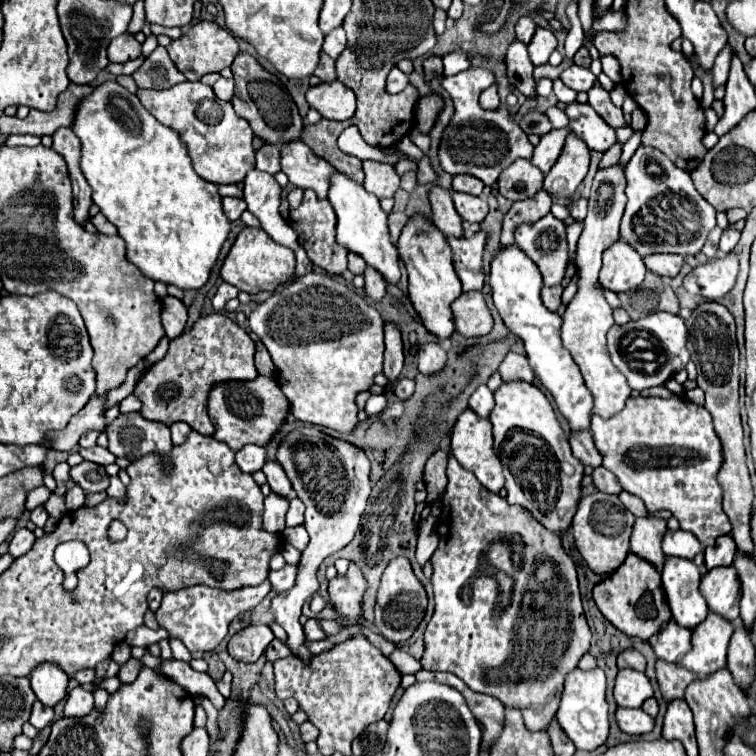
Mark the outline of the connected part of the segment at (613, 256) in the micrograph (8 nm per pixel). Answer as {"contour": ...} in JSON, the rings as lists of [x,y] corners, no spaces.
{"contour":[[[617,240],[605,250],[599,280],[613,292],[627,292],[643,282],[645,272],[647,268],[643,258],[637,256],[637,250],[623,240]]]}

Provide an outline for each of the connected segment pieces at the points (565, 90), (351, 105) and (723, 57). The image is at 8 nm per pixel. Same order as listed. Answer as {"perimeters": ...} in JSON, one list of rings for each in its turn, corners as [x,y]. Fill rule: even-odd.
{"perimeters":[[[[559,77],[553,81],[553,92],[565,104],[575,101],[577,96],[577,92],[565,86]]],[[[339,80],[311,86],[307,90],[307,102],[327,120],[349,120],[353,118],[357,108],[353,90],[349,90]]],[[[727,44],[715,58],[715,64],[713,64],[713,86],[717,88],[719,84],[725,84],[727,80],[727,74],[729,74],[729,60],[733,58],[733,48]]]]}

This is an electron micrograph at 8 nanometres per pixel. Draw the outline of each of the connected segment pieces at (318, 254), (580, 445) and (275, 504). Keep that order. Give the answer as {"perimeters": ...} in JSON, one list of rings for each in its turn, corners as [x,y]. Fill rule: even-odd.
{"perimeters":[[[[305,190],[303,202],[289,212],[289,226],[297,232],[299,244],[305,248],[309,260],[321,266],[331,276],[341,276],[347,270],[347,250],[335,242],[335,212],[329,200],[319,200],[313,190]]],[[[585,430],[585,432],[571,432],[569,444],[571,444],[573,456],[575,456],[583,466],[591,466],[591,468],[599,468],[599,466],[601,466],[603,458],[601,458],[601,454],[599,454],[597,448],[595,448],[589,430]]],[[[271,492],[265,498],[265,512],[263,512],[263,528],[275,534],[281,534],[285,526],[285,514],[289,510],[289,498],[281,498]]]]}

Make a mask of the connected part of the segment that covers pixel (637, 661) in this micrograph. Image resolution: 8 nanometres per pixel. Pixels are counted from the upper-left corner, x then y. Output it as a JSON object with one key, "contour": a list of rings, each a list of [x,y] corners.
{"contour":[[[633,648],[629,650],[623,650],[617,658],[617,666],[619,668],[633,668],[633,670],[643,670],[645,672],[645,666],[647,666],[647,660]]]}

